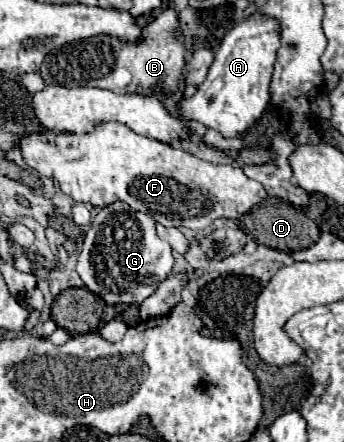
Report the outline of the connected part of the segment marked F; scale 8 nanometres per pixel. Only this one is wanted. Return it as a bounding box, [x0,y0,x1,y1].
[18,121,268,229]

